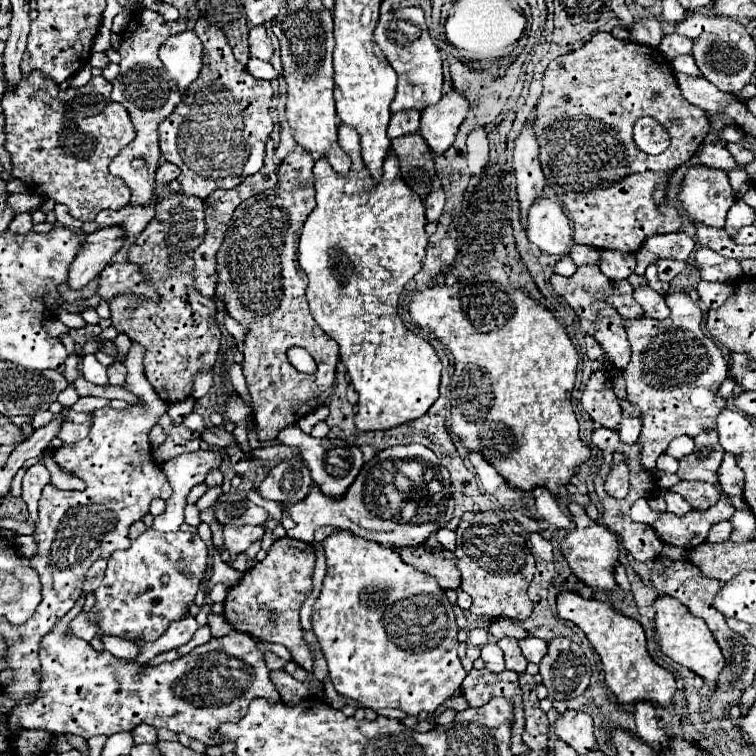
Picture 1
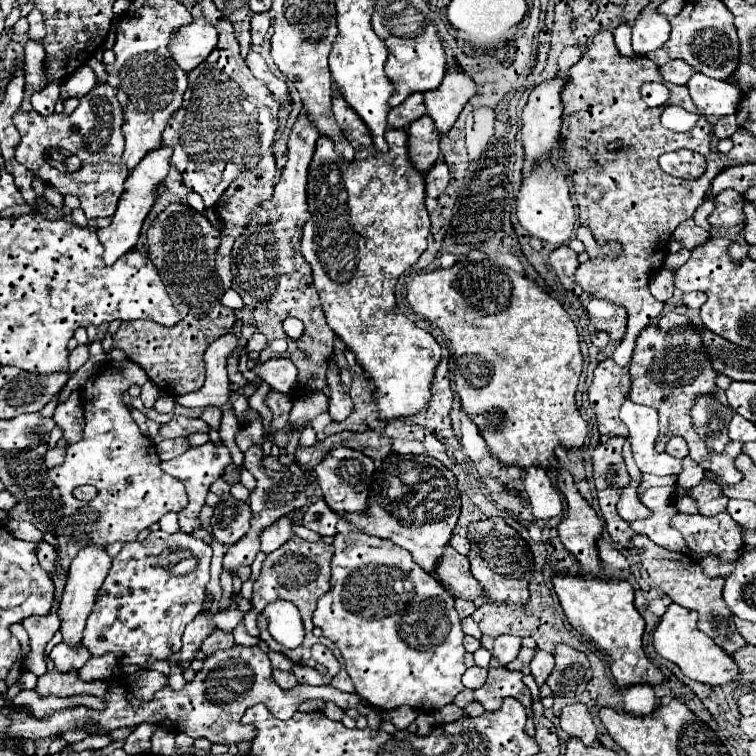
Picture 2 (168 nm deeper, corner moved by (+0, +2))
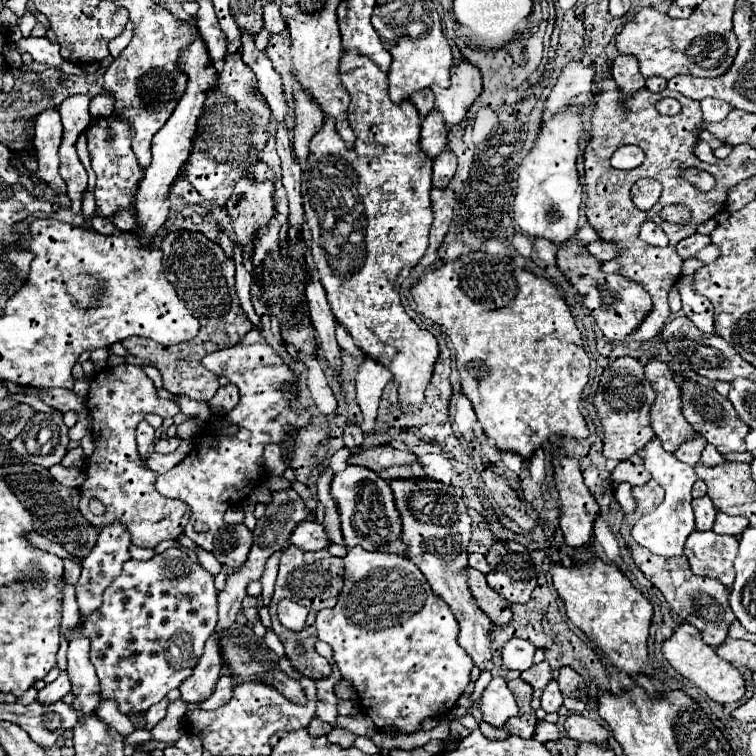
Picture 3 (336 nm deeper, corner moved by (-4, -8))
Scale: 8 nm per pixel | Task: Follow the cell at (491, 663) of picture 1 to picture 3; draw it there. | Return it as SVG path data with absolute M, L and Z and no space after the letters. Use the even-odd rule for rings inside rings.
M512 638L504 644L502 648L502 660L504 660L504 666L510 668L510 670L528 670L534 662L534 652L536 652L536 646L532 646L532 642L528 640L522 640L522 638Z

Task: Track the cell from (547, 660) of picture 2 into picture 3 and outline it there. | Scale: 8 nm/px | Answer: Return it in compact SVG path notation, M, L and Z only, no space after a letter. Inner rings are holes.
M552 680L546 688L544 688L544 694L542 694L542 708L550 714L550 712L558 712L560 706L562 706L562 694L556 686L556 680Z

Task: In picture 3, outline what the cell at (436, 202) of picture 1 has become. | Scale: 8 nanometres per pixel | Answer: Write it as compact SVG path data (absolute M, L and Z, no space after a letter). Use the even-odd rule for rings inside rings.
M444 150L440 156L434 158L434 186L446 188L456 172L456 156L452 150Z

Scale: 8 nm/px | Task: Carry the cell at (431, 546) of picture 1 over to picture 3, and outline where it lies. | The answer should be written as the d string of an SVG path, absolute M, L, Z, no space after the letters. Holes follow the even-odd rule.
M468 568L468 580L470 580L470 590L480 606L480 610L484 610L488 614L488 618L496 624L496 626L504 626L508 622L512 622L512 610L510 604L498 594L494 592L488 582L486 576L480 574L474 568Z

